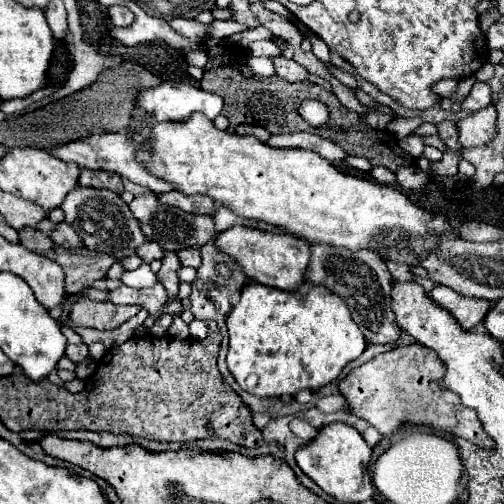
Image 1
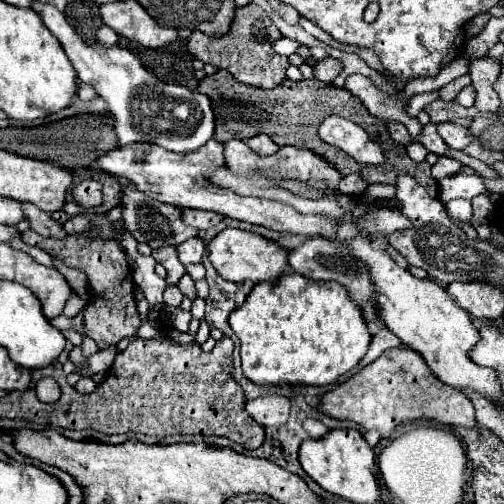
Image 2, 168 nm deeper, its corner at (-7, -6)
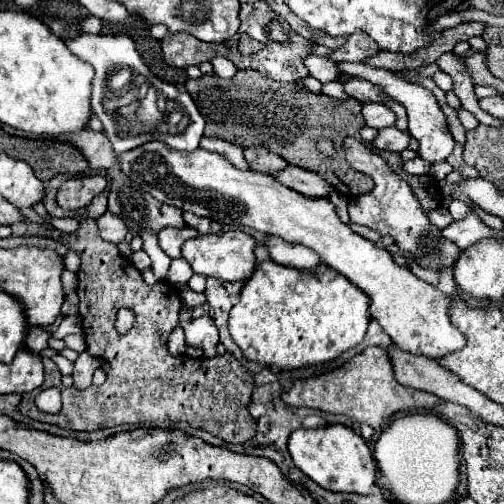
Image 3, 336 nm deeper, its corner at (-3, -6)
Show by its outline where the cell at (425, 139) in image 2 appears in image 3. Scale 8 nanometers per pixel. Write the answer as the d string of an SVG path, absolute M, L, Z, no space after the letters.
M395 126L379 130L377 138L373 140L373 146L379 150L389 150L389 152L401 152L409 144L409 136L399 132Z

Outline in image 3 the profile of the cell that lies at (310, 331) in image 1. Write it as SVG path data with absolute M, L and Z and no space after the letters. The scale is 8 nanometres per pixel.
M265 260L257 264L253 276L241 290L241 300L229 312L229 332L237 346L249 360L263 366L277 366L281 370L293 370L301 366L325 364L337 358L341 352L361 344L369 326L369 298L355 284L351 284L337 270L321 264L315 270L297 270Z

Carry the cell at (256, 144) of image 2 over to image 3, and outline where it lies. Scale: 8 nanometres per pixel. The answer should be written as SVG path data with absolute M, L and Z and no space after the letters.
M263 146L245 148L245 160L253 172L261 172L261 174L269 174L269 176L275 176L279 170L287 168L287 162L283 158L279 158L277 154L269 152Z

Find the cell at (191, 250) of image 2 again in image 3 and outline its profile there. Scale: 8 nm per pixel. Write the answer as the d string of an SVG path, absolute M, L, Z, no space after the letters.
M167 226L159 232L159 244L161 244L161 248L167 256L179 258L183 242L189 240L189 238L195 238L195 236L197 236L197 230L191 228L191 226L185 226L183 230L175 230L175 228Z

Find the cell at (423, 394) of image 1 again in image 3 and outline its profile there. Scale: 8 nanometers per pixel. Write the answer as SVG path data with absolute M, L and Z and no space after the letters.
M377 346L365 348L341 368L329 370L313 378L293 380L293 386L281 392L281 400L289 406L309 406L309 408L317 408L331 414L345 414L351 420L365 422L375 430L381 430L385 426L383 422L389 420L395 412L413 410L413 408L433 408L439 402L439 398L429 392L401 386L393 378L391 368L393 366L389 362L385 348L377 348Z

